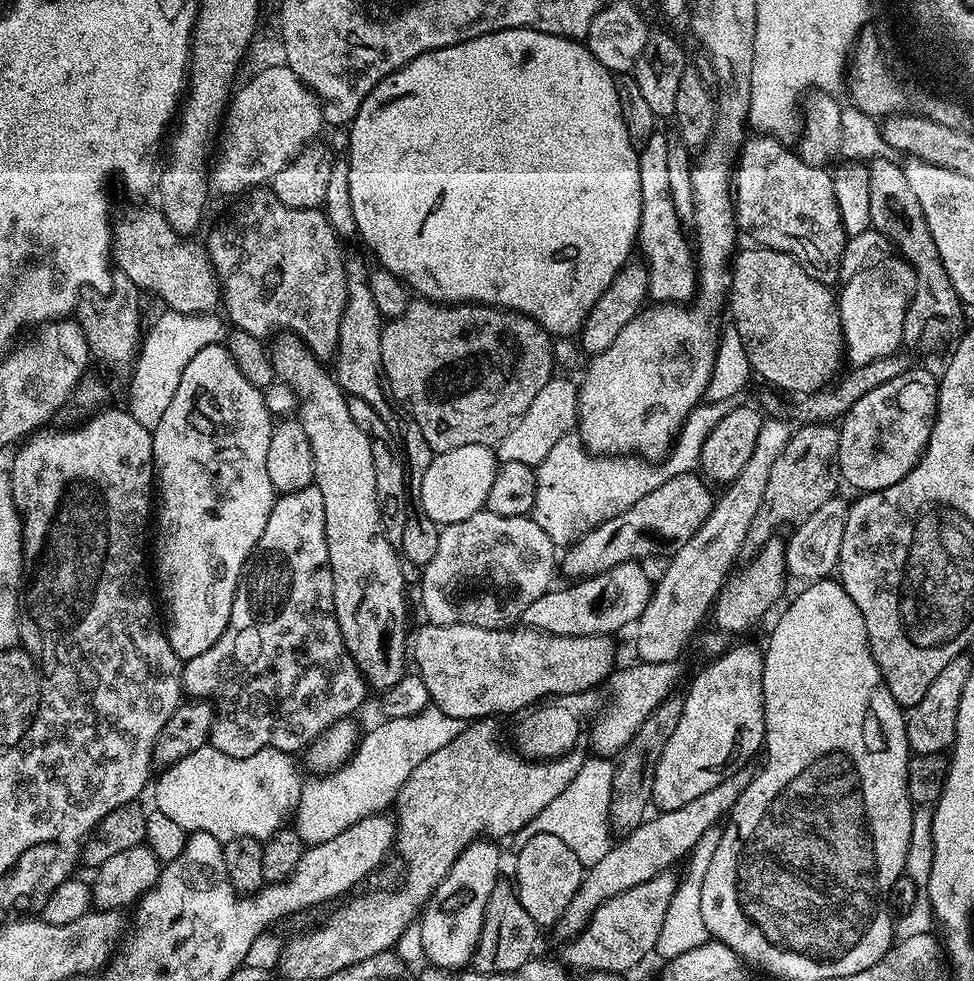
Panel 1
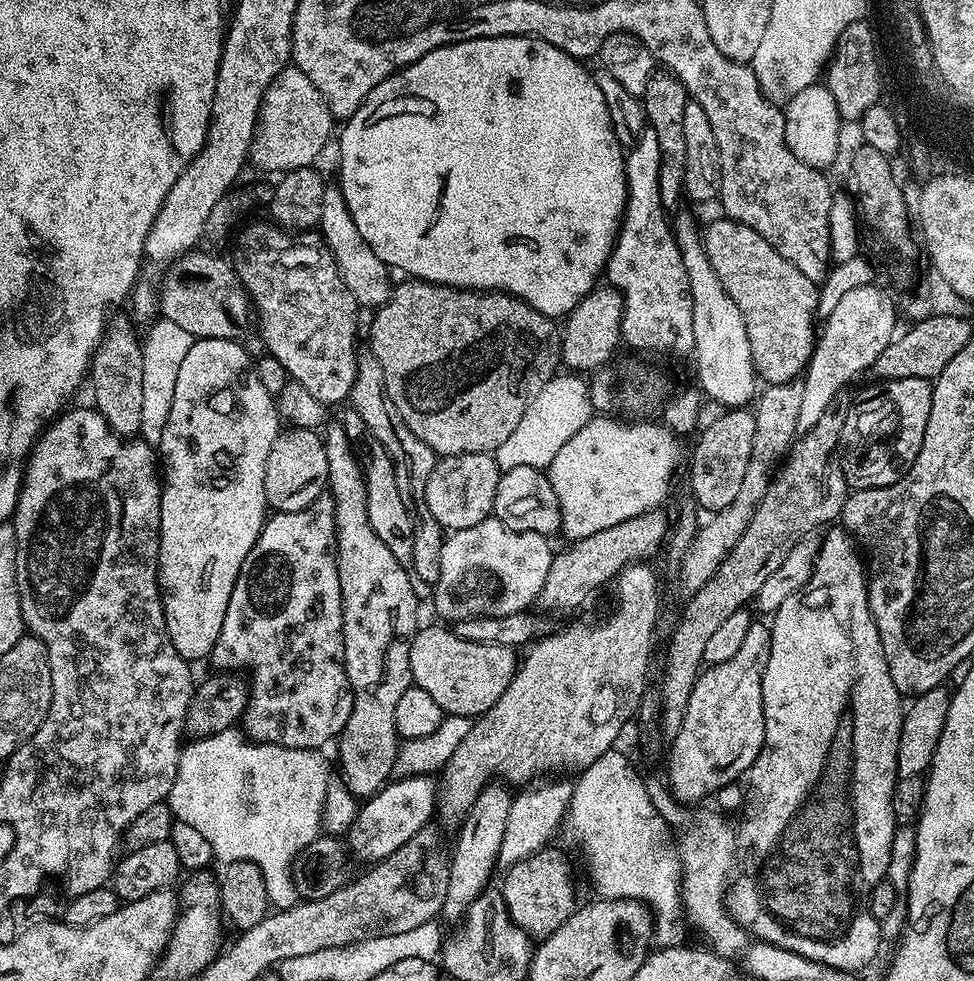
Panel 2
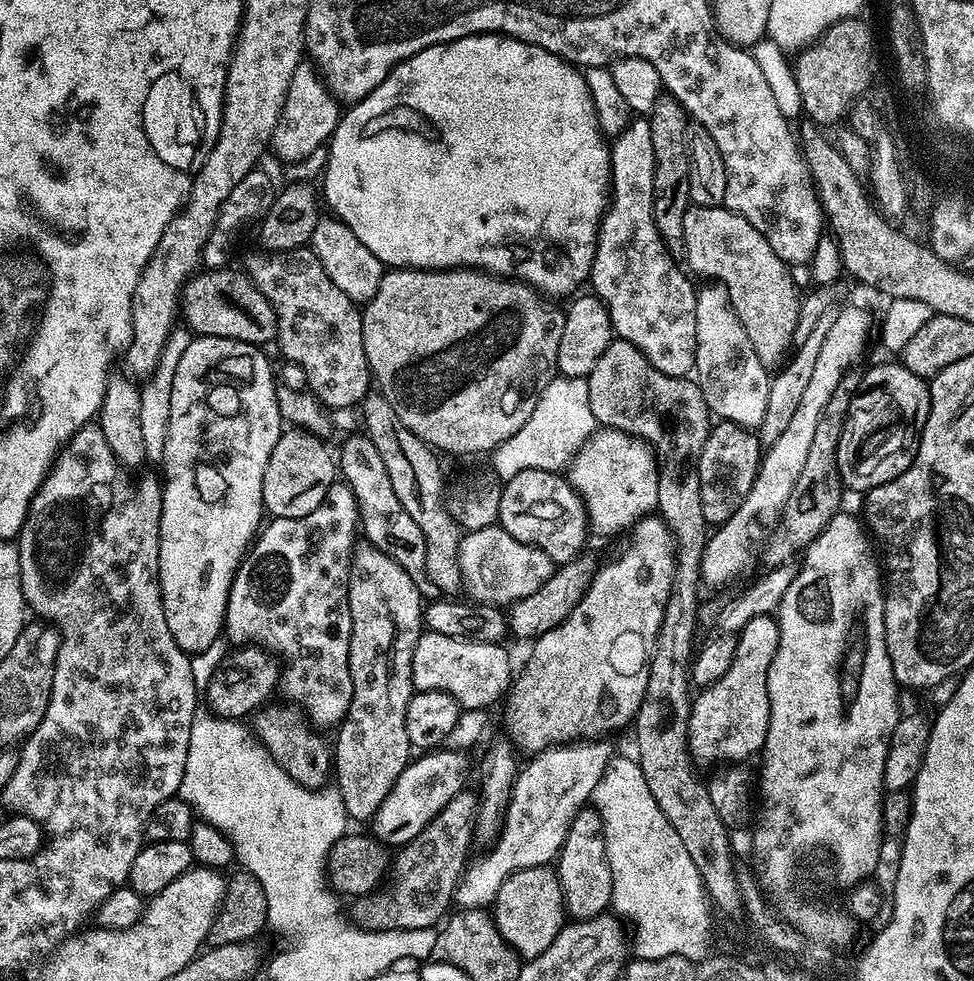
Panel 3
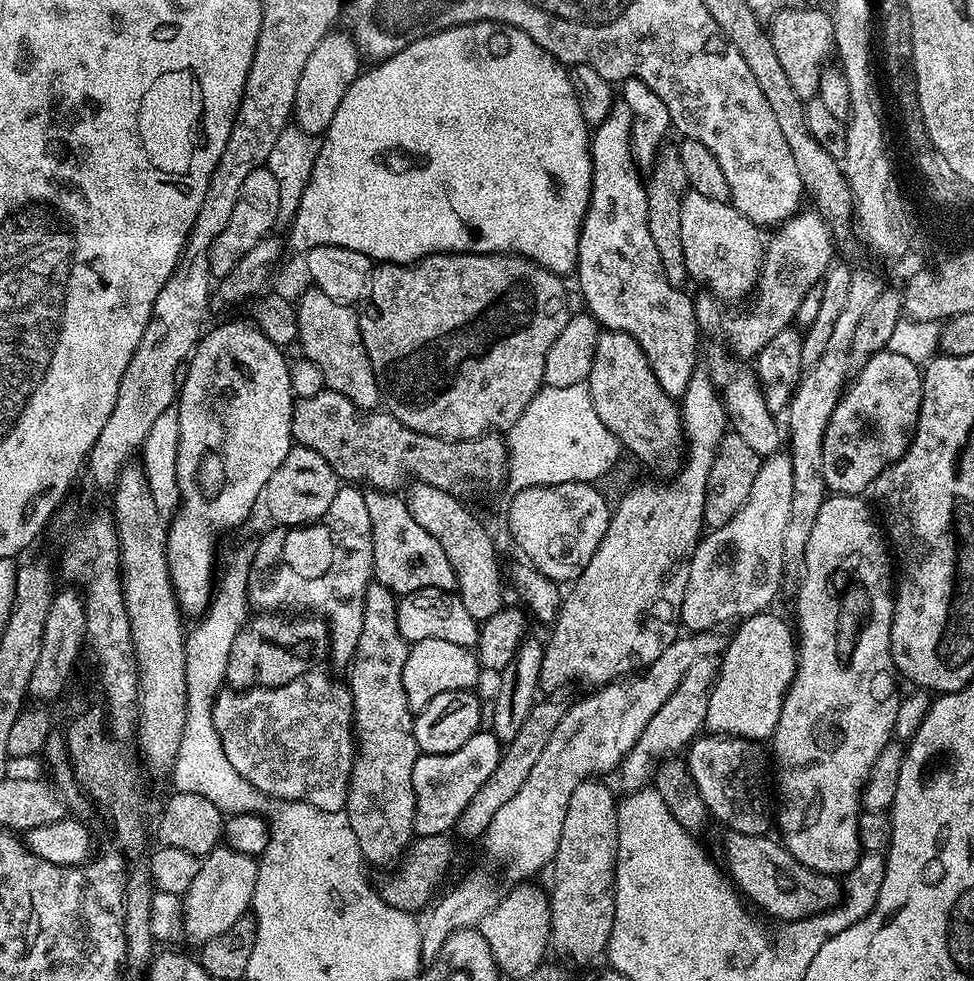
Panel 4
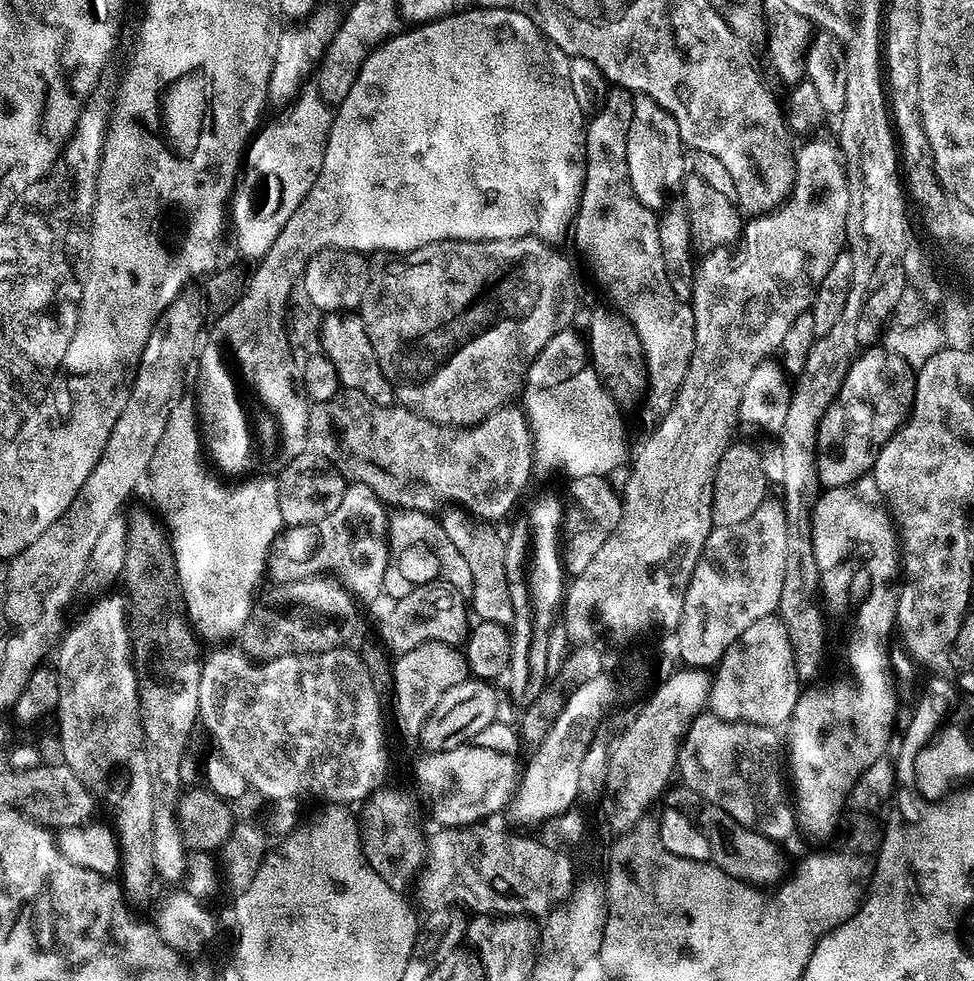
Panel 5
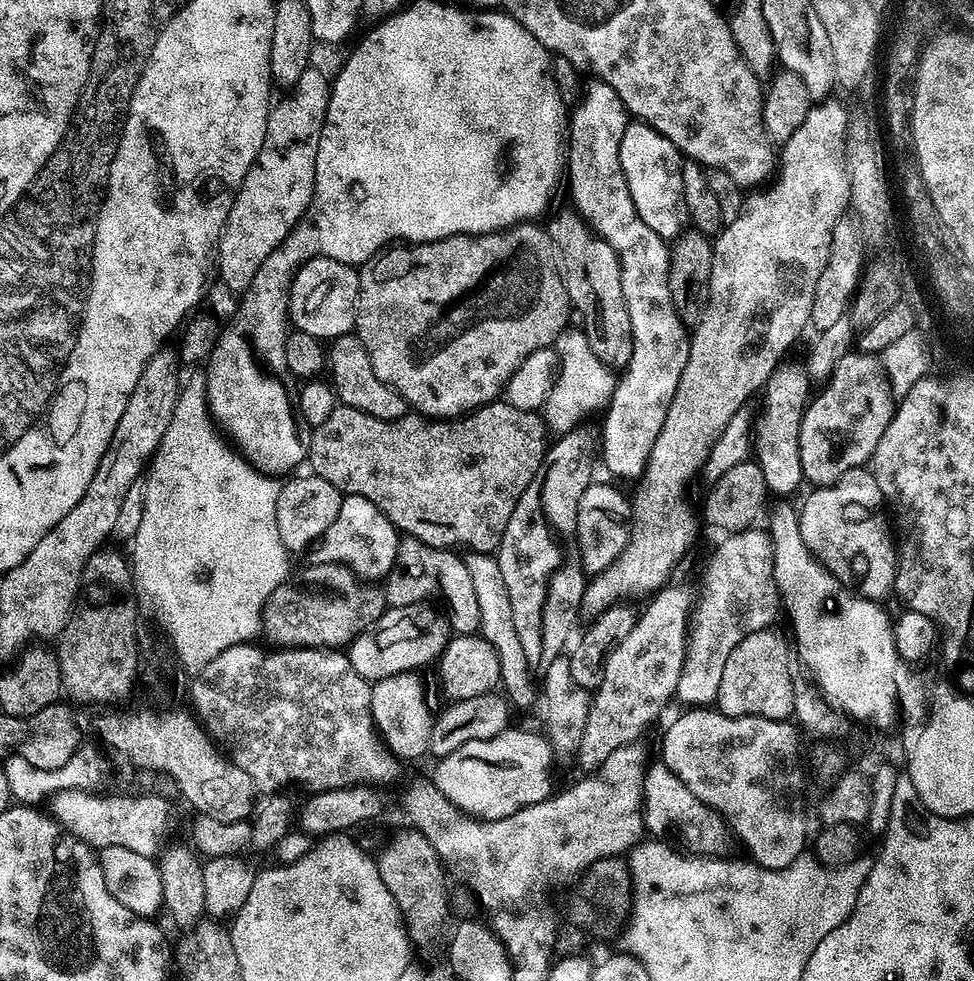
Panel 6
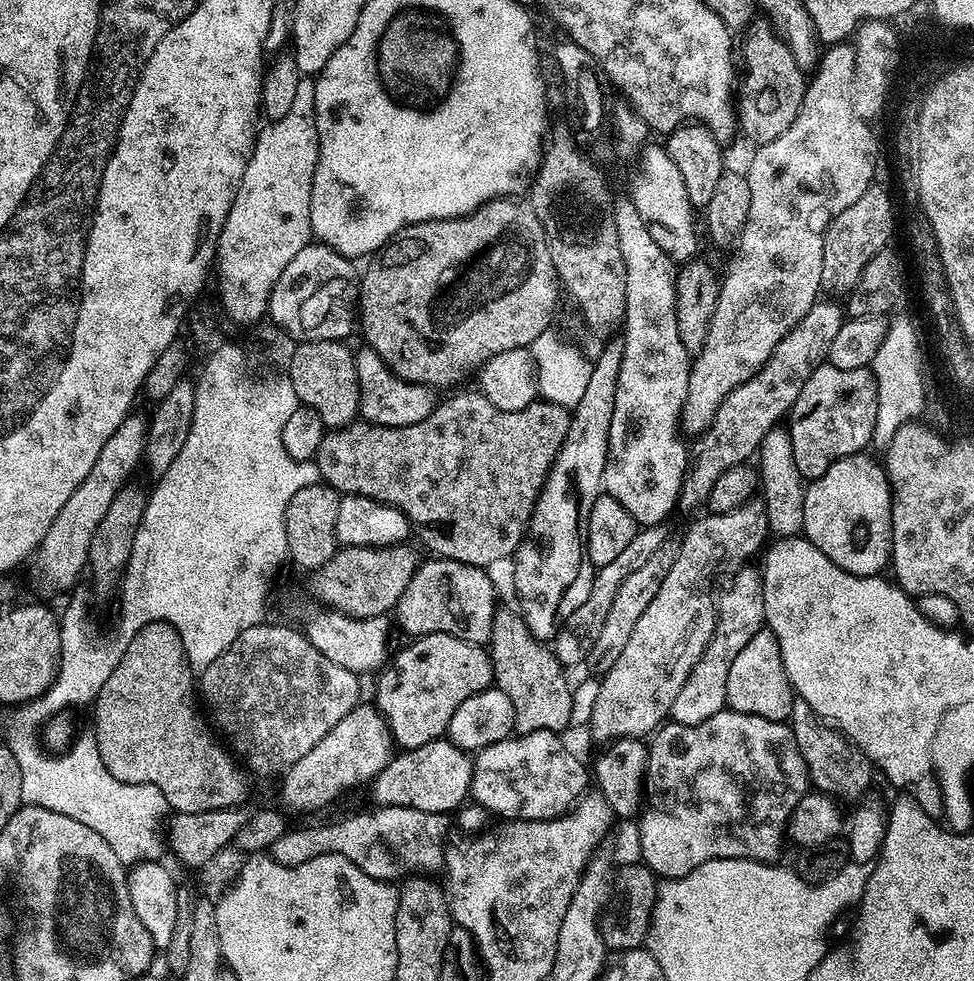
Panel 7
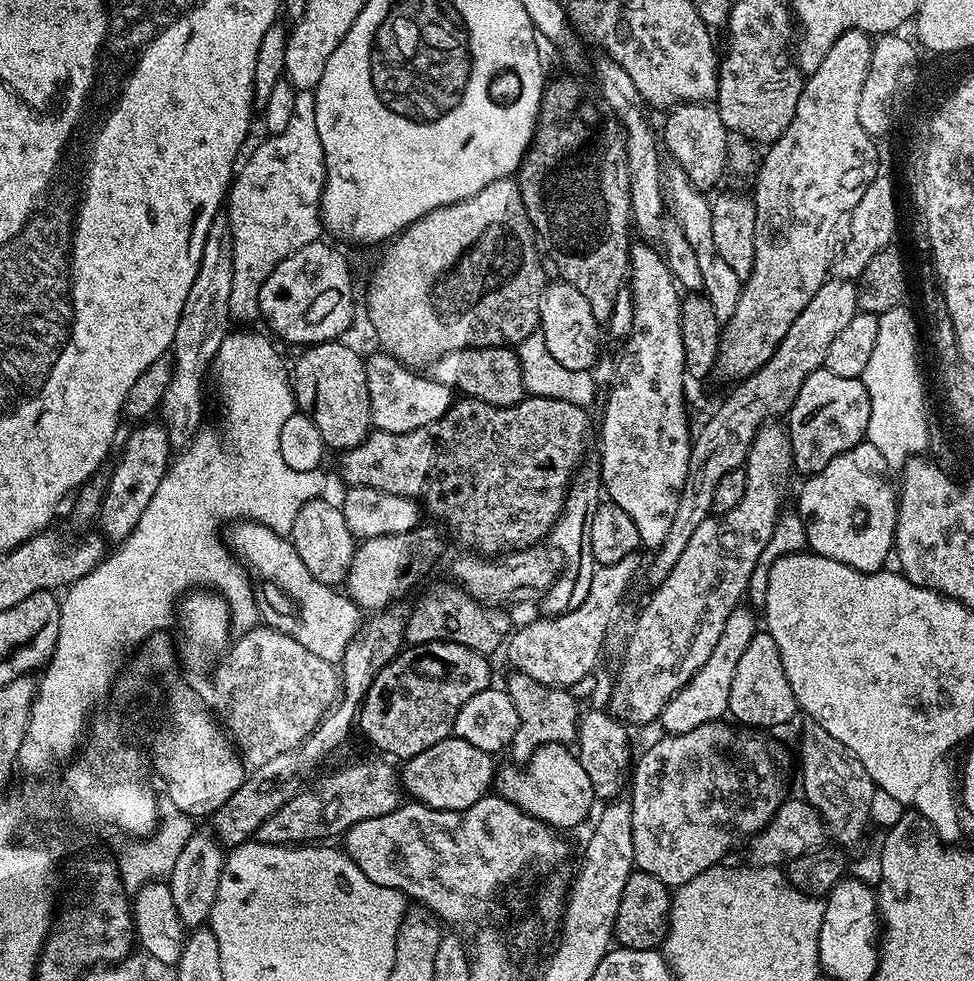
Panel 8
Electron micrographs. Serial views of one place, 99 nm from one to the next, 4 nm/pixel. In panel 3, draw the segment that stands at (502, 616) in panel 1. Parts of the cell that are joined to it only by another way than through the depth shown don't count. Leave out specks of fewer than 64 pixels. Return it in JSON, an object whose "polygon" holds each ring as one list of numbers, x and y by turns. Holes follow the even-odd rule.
{"polygon":[[500,525,483,527,468,532,460,541,459,564,464,578,463,589,475,603,510,606,529,594,534,594,547,582,556,569,552,559,544,552,518,542]]}

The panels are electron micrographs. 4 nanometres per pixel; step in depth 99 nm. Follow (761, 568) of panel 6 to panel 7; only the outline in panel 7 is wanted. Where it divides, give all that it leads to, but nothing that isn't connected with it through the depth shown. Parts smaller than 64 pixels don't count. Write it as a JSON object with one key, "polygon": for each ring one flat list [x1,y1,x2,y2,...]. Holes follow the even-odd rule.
{"polygon":[[744,566,735,573,728,592,719,593,716,609,716,625,714,634,698,662,690,670,690,678,682,686,678,698,674,698,670,716,678,724,697,724,706,722,706,718,714,718,714,714,725,711,726,678,730,678,730,662,738,658,745,648,746,642,754,638,765,627,764,623,764,577,749,566]]}

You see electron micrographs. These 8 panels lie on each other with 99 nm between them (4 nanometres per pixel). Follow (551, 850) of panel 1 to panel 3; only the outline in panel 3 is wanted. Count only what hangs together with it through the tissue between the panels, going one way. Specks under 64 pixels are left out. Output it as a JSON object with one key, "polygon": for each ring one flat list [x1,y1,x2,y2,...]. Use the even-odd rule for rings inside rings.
{"polygon":[[539,864,510,874,510,878,506,878,498,890,495,908,496,929,516,955,525,961,538,958,538,954,542,954,542,950,554,942,555,936,566,924,563,892,555,867,552,866]]}

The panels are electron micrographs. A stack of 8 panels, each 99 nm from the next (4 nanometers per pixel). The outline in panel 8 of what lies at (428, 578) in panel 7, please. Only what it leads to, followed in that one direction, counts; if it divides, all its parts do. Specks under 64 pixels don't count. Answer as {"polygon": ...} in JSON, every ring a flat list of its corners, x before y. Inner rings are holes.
{"polygon":[[455,583,436,584,420,596,420,601,407,613,404,621,404,638,409,645,418,644,461,644,475,652,493,654,501,651,509,635,508,620,503,611,489,610,470,593]]}

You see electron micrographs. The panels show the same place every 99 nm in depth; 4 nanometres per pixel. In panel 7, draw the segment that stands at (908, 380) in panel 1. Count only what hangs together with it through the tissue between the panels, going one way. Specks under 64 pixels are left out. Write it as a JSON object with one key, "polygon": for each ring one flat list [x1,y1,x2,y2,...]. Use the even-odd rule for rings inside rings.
{"polygon":[[827,362,819,364,806,378,806,386,802,386,802,394,798,394,790,413,792,424,787,425,798,474,811,482,822,478,838,458,863,453,871,445,877,418,878,386,871,367,838,370,838,366]]}

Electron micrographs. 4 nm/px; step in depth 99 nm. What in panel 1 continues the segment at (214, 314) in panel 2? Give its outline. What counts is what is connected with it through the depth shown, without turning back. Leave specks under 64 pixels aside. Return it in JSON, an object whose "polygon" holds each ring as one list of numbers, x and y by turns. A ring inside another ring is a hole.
{"polygon":[[159,207,132,208,124,216,121,224,117,223,112,229,111,259,115,267,130,278,137,288,145,293,153,292,160,300,165,300,167,307,173,312,186,314,212,314,215,308,222,304,222,289,216,279,216,270,212,266,212,259,208,257,208,249,203,243,195,244,192,238,185,238,168,225,163,211]]}

